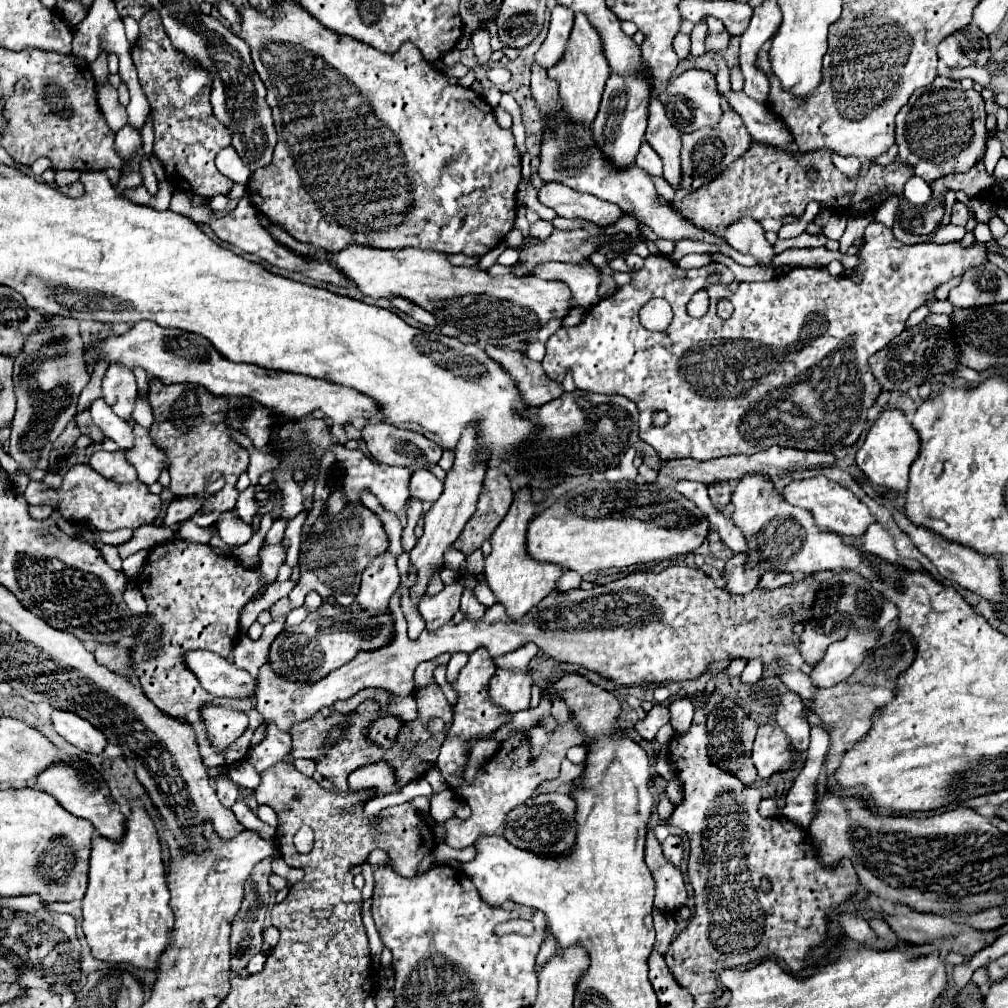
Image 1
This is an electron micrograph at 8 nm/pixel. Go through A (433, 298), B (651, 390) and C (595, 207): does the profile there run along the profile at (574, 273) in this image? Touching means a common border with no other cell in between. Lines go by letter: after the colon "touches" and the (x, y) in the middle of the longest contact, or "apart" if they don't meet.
A: touches (547, 280)
B: touches (593, 305)
C: apart

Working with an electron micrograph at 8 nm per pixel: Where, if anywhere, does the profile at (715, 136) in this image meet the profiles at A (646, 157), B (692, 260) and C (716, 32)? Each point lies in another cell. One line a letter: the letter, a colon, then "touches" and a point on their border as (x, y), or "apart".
A: apart
B: apart
C: apart

